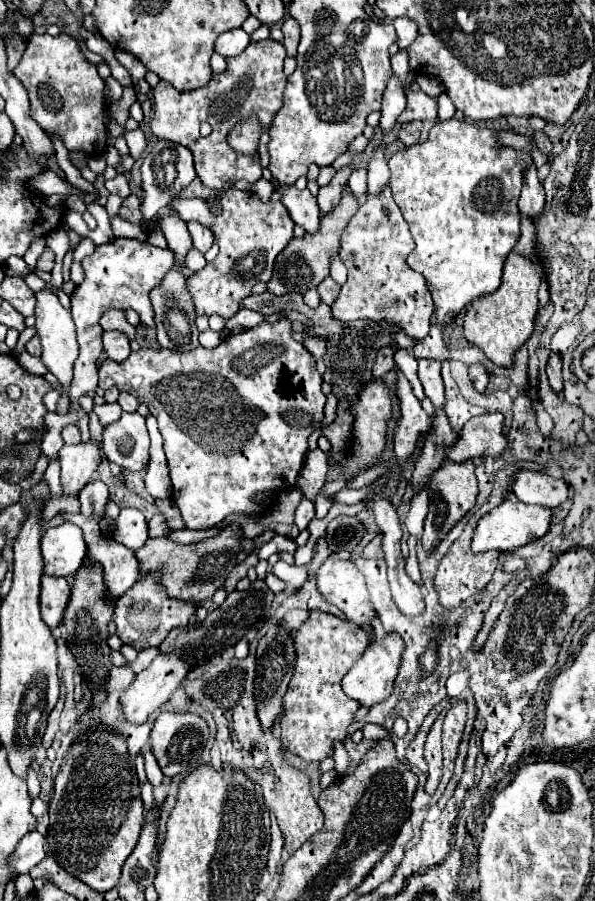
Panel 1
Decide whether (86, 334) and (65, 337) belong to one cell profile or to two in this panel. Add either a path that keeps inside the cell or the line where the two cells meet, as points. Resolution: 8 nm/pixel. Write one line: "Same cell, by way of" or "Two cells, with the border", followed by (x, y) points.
Two cells, with the border (70, 310), (76, 326), (76, 339), (79, 351), (78, 358), (75, 360), (74, 376), (67, 390), (70, 402)

